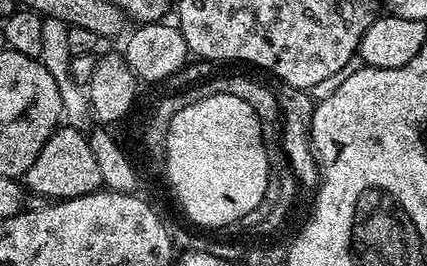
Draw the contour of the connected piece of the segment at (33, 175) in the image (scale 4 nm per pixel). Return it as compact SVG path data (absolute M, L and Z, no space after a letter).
M70 125L58 126L43 145L39 157L35 157L31 169L25 172L23 183L30 192L33 190L35 194L42 195L45 201L74 199L98 190L102 186L99 164L95 162L95 153L91 153L86 132Z

